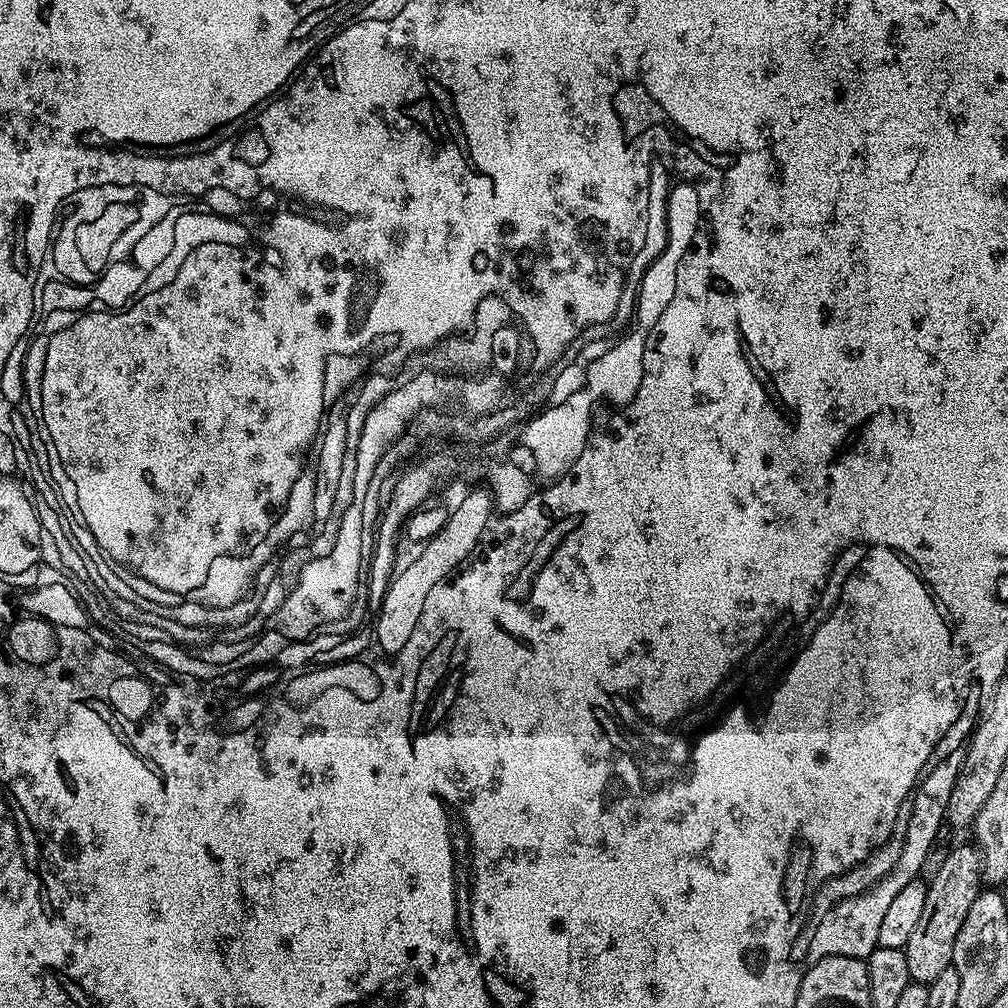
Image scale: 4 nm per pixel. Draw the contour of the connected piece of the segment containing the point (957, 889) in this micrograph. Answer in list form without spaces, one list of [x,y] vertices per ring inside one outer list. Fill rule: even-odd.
[[[969,844],[958,845],[941,862],[940,869],[930,879],[926,906],[922,906],[922,918],[918,918],[918,926],[904,947],[906,966],[910,970],[912,982],[930,985],[934,978],[938,978],[938,974],[942,974],[942,970],[952,967],[954,938],[958,938],[958,930],[962,930],[962,922],[966,922],[966,914],[970,914],[974,898],[978,898],[982,891],[982,852],[979,847]]]

